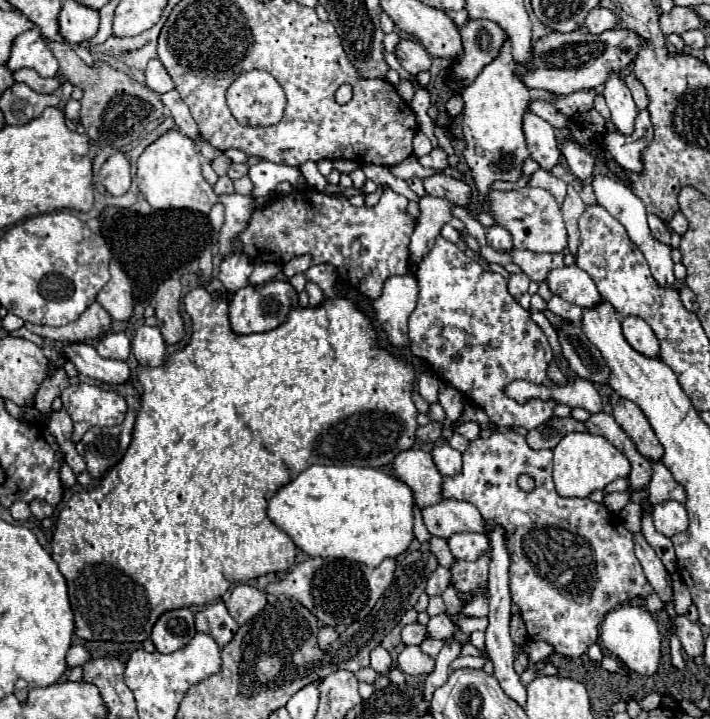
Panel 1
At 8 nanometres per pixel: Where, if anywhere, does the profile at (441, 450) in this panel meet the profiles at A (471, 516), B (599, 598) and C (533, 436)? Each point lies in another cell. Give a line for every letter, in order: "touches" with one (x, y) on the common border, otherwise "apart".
A: apart
B: touches (459, 471)
C: apart

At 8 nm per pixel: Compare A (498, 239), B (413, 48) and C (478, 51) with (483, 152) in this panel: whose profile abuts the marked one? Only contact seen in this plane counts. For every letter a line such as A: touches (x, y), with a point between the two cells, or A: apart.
A: apart
B: apart
C: touches (485, 66)

